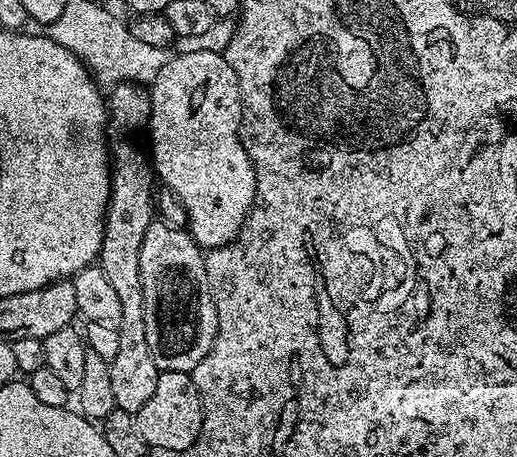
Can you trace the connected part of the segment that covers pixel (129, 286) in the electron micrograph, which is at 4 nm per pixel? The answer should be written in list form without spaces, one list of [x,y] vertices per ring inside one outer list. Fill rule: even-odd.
[[[120,138],[113,141],[110,146],[110,165],[112,167],[112,187],[108,197],[108,211],[104,213],[104,231],[102,232],[102,244],[100,245],[100,257],[98,264],[102,272],[115,289],[118,301],[122,304],[122,316],[118,323],[120,335],[118,336],[118,353],[114,360],[109,362],[110,381],[114,391],[114,400],[117,410],[125,410],[133,416],[150,400],[154,388],[158,384],[160,371],[154,364],[154,356],[150,356],[150,344],[146,344],[146,316],[144,315],[144,293],[142,292],[142,268],[140,267],[140,253],[142,252],[142,240],[146,240],[146,228],[154,220],[152,214],[152,182],[154,183],[154,171],[147,153],[144,154],[132,142]]]

